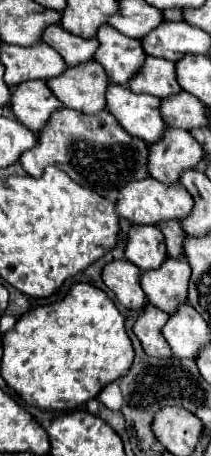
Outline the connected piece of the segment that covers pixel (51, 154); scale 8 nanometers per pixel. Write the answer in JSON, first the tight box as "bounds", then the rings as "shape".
{"bounds":[19,107,149,193],"shape":[[[61,107],[37,133],[37,145],[21,153],[19,163],[31,177],[39,177],[43,173],[43,167],[55,165],[57,169],[65,171],[75,183],[97,193],[107,193],[123,187],[123,183],[129,183],[131,179],[149,177],[147,147],[149,145],[143,139],[127,135],[127,131],[115,123],[115,117],[107,109],[95,115],[85,115],[81,111]]]}

